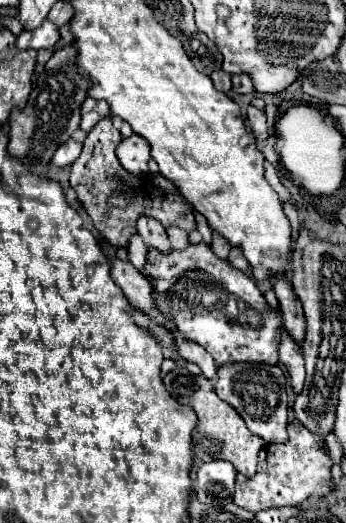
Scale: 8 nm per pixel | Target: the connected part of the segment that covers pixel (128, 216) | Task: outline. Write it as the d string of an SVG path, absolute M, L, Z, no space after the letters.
M105 117L99 121L89 133L87 139L83 141L83 151L79 159L71 165L71 187L75 189L79 201L83 203L87 215L91 217L95 229L113 245L113 247L127 247L129 237L137 231L135 223L139 215L149 215L155 217L157 221L163 223L163 227L177 225L185 231L195 229L195 219L191 213L191 205L181 197L181 195L171 195L159 189L157 185L151 183L149 177L133 177L129 175L117 155L115 149L121 143L121 133L113 125L111 117Z

